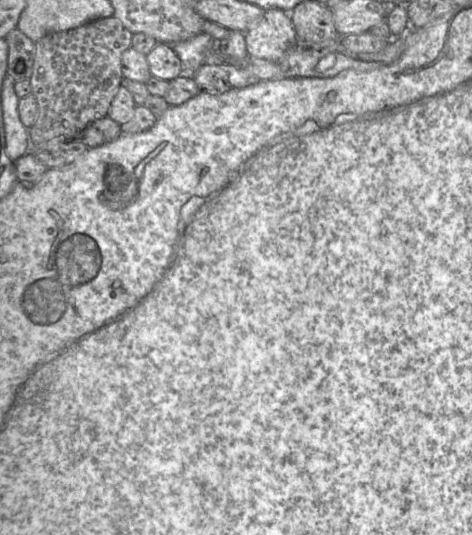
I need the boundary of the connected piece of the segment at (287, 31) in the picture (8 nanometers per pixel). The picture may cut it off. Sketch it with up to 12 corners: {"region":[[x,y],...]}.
{"region":[[264,11],[245,33],[248,57],[276,61],[298,42],[290,14]]}

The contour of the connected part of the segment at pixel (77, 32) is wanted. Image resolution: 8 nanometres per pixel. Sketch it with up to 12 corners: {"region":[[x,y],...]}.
{"region":[[111,16],[35,42],[30,146],[107,116],[133,34]]}

